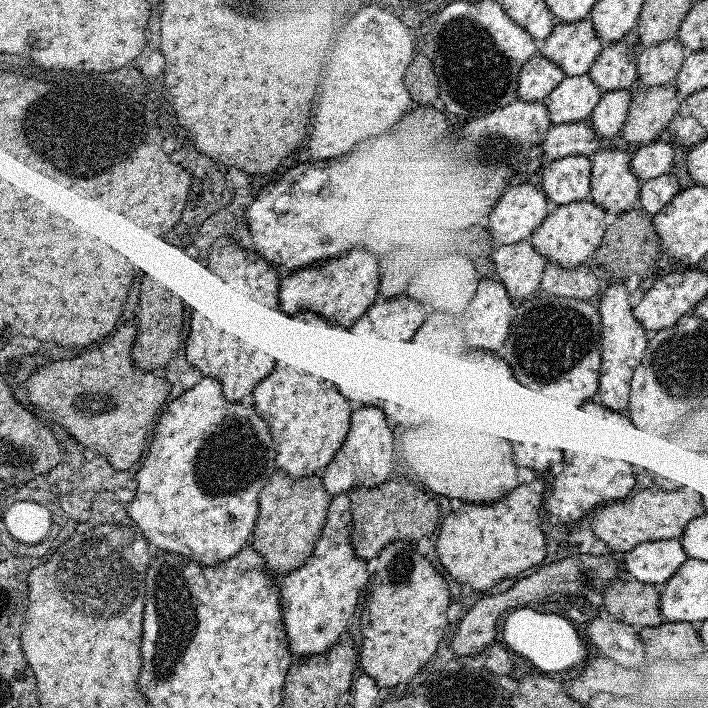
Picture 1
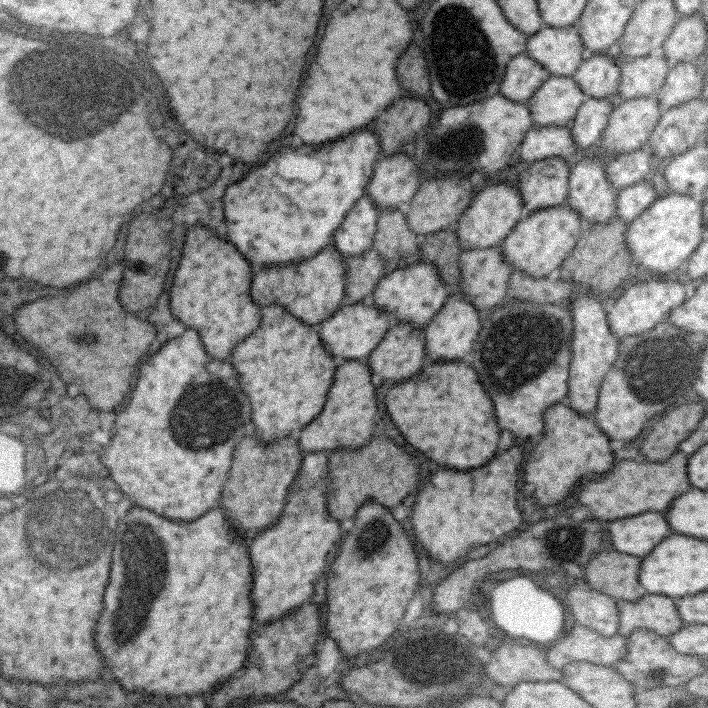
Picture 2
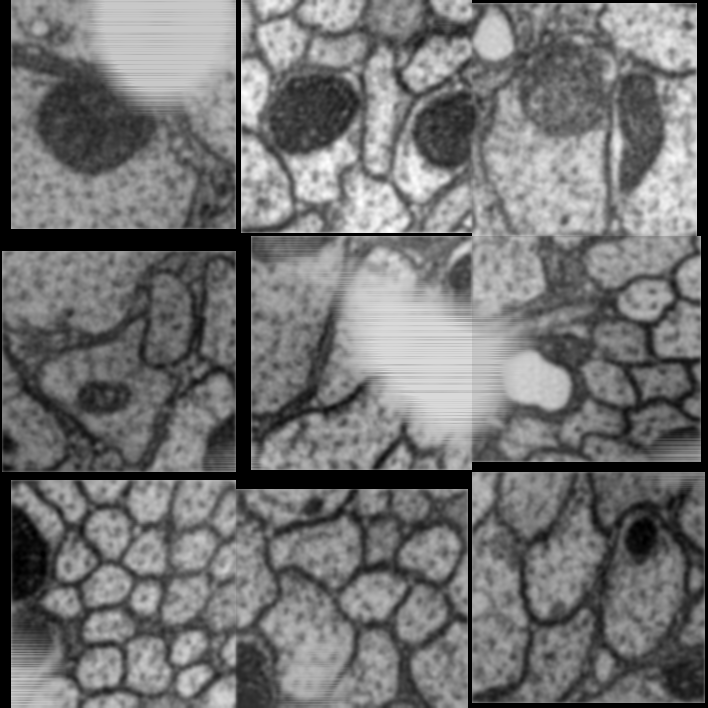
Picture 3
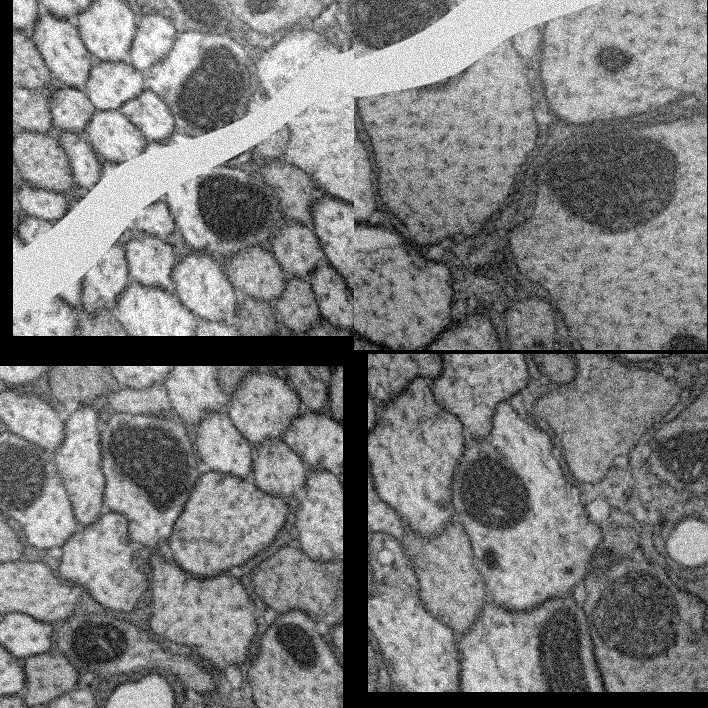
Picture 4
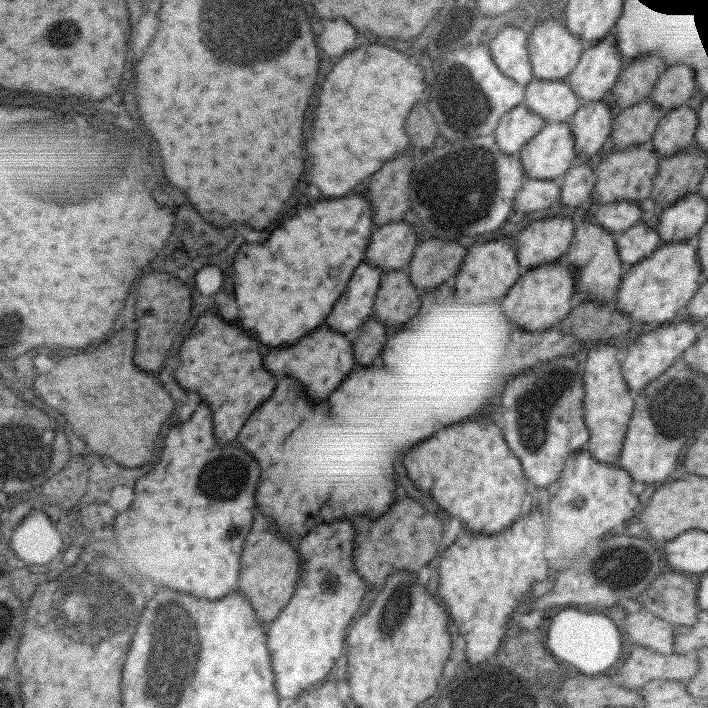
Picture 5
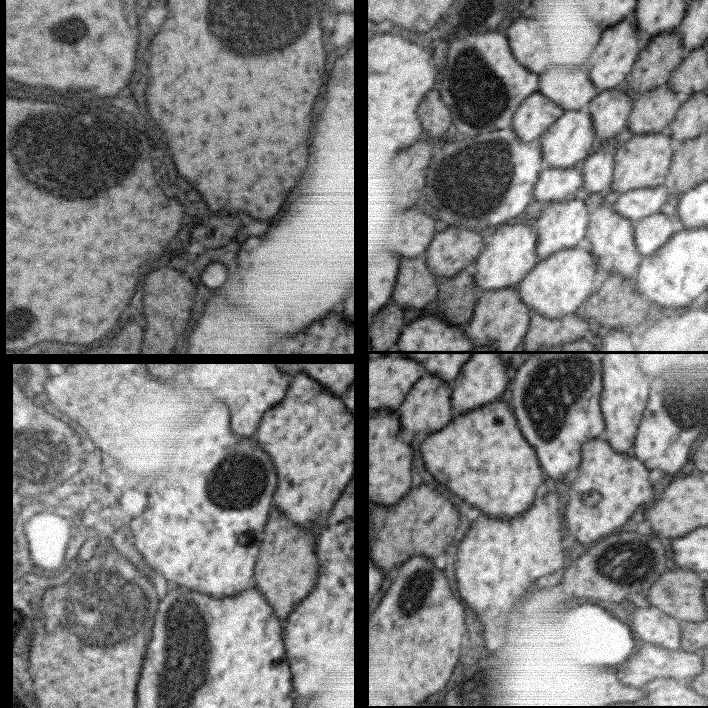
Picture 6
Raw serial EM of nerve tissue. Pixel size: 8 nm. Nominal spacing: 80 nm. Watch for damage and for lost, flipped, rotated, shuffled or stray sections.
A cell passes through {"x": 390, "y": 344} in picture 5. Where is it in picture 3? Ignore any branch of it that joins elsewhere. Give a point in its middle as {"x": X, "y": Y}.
{"x": 429, "y": 555}

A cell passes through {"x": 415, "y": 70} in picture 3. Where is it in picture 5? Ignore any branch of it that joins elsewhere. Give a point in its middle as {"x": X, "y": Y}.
{"x": 652, "y": 355}

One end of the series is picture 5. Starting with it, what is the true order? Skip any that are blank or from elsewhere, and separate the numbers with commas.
5, 6, 4, 2, 1, 3

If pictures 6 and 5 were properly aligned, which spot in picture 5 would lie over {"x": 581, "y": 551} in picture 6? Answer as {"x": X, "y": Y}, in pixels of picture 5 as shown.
{"x": 566, "y": 553}

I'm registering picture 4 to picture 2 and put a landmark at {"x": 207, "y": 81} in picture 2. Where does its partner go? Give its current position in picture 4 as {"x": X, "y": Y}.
{"x": 469, "y": 161}

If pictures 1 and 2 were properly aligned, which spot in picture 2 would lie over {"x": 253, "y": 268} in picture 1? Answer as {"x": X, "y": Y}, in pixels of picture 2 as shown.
{"x": 230, "y": 245}

